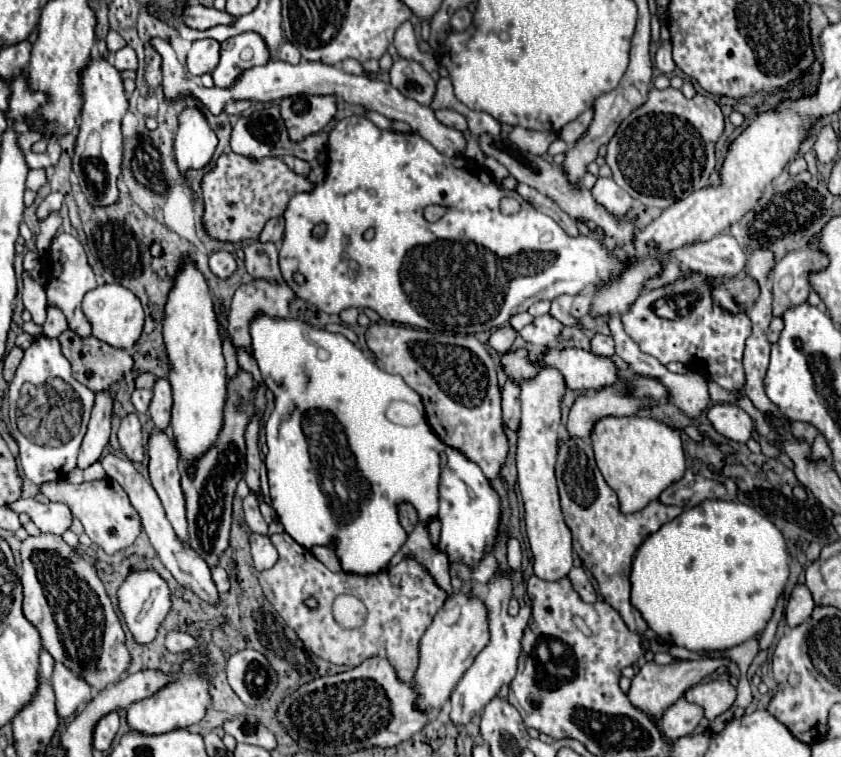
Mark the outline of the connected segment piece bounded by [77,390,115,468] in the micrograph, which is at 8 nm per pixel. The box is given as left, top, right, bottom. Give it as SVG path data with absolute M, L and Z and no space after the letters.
M115 390L97 392L89 428L87 428L87 434L83 438L81 452L79 452L79 464L77 464L79 468L87 468L95 464L101 458L101 452L105 450L105 446L109 444L113 404L115 404Z

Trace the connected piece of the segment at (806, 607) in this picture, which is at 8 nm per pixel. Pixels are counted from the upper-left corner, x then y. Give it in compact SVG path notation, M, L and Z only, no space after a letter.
M797 584L789 602L787 602L787 608L785 608L787 626L795 628L801 622L805 622L811 616L813 608L815 608L815 604L813 604L813 598L809 596L809 590L803 584Z

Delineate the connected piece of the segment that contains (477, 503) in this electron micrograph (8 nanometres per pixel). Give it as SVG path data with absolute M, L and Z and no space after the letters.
M447 448L447 464L441 472L439 482L439 520L441 520L441 540L439 548L449 556L451 562L465 562L469 566L475 566L483 554L485 548L489 548L497 534L497 522L499 522L499 496L491 488L489 480L483 476L481 468L465 456L461 456L457 450Z

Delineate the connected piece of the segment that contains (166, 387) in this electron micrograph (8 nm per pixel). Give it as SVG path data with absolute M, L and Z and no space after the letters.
M167 378L155 380L153 398L151 398L151 406L149 406L149 414L151 414L153 422L155 422L155 428L165 430L169 426L171 406L173 406L173 398L171 398L171 384L169 384L169 380Z

